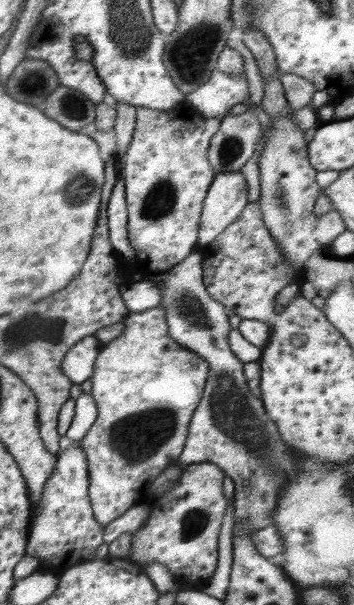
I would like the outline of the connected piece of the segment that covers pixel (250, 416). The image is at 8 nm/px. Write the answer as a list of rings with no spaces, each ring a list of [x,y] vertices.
[[[197,248],[195,251],[190,253],[190,255],[188,255],[188,257],[185,257],[180,263],[177,263],[174,267],[170,267],[169,269],[167,269],[167,271],[160,272],[159,275],[153,275],[149,272],[145,272],[144,280],[142,282],[144,282],[146,280],[152,280],[157,286],[159,286],[159,290],[161,291],[160,306],[162,306],[164,308],[165,316],[167,317],[166,321],[168,324],[168,333],[170,334],[170,337],[172,337],[172,339],[175,339],[176,343],[178,343],[179,346],[185,347],[186,350],[193,351],[195,354],[198,354],[202,359],[205,359],[205,362],[208,362],[209,372],[208,372],[207,382],[206,382],[204,391],[202,392],[202,399],[200,400],[198,407],[195,409],[195,412],[192,415],[192,418],[190,420],[190,426],[188,427],[188,438],[186,439],[186,444],[184,444],[184,448],[182,449],[182,454],[180,454],[180,458],[178,458],[178,461],[176,461],[176,464],[180,464],[182,467],[186,467],[188,464],[191,464],[192,462],[196,462],[196,463],[214,462],[225,473],[225,476],[232,478],[232,481],[234,482],[234,485],[236,486],[236,494],[234,494],[234,497],[233,497],[234,519],[235,519],[234,526],[233,526],[233,540],[234,540],[234,535],[237,535],[237,531],[239,531],[239,529],[241,529],[241,525],[247,525],[247,527],[249,527],[249,529],[251,529],[251,531],[254,531],[254,532],[256,532],[260,527],[265,527],[266,525],[270,525],[270,523],[271,523],[270,519],[272,517],[273,511],[275,510],[275,507],[277,506],[277,499],[279,498],[279,495],[281,495],[280,490],[282,490],[282,486],[284,486],[284,484],[286,484],[286,480],[288,480],[288,476],[290,476],[290,474],[293,473],[293,469],[295,469],[295,460],[294,460],[294,457],[292,457],[292,452],[291,452],[292,448],[289,447],[288,445],[286,445],[285,442],[283,441],[283,439],[280,438],[280,435],[278,433],[278,429],[276,428],[276,425],[274,425],[273,421],[267,417],[266,410],[264,409],[264,406],[263,406],[263,401],[260,398],[256,398],[255,395],[252,393],[251,389],[247,386],[247,379],[246,379],[246,376],[245,376],[245,373],[243,370],[244,363],[240,359],[236,358],[234,353],[230,350],[230,346],[228,345],[228,333],[230,333],[230,330],[232,328],[230,327],[230,324],[228,322],[229,315],[226,315],[225,307],[221,303],[218,303],[215,299],[212,299],[212,296],[206,291],[205,285],[203,284],[203,267],[202,267],[203,257],[204,257],[204,255],[202,254],[201,248]]]

